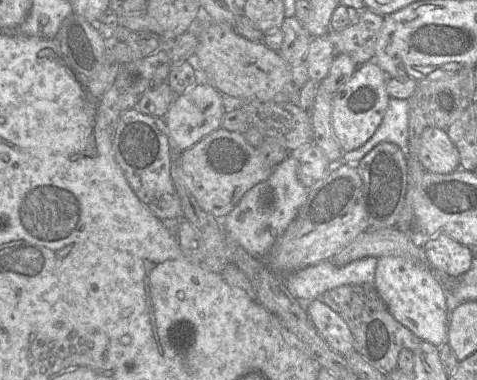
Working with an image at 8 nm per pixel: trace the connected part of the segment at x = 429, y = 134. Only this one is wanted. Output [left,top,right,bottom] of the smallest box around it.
[418,127,460,174]

